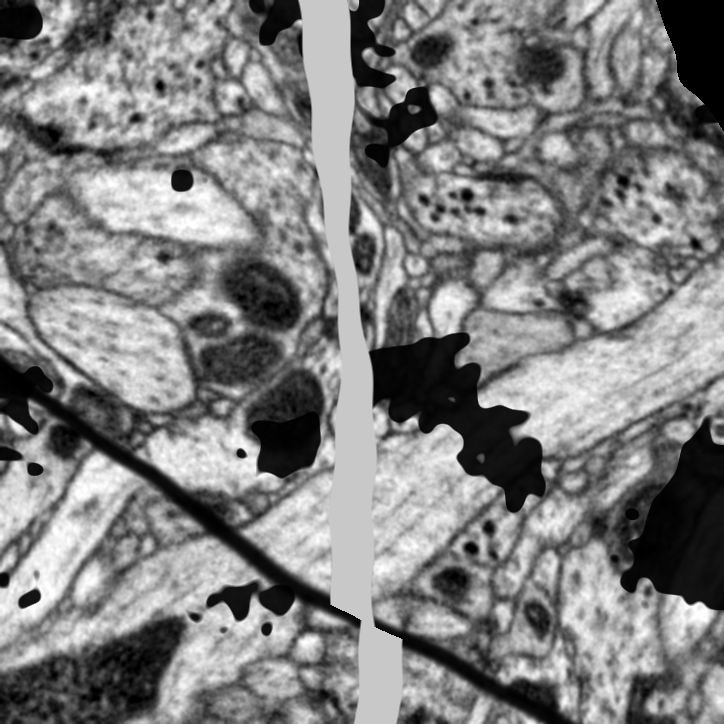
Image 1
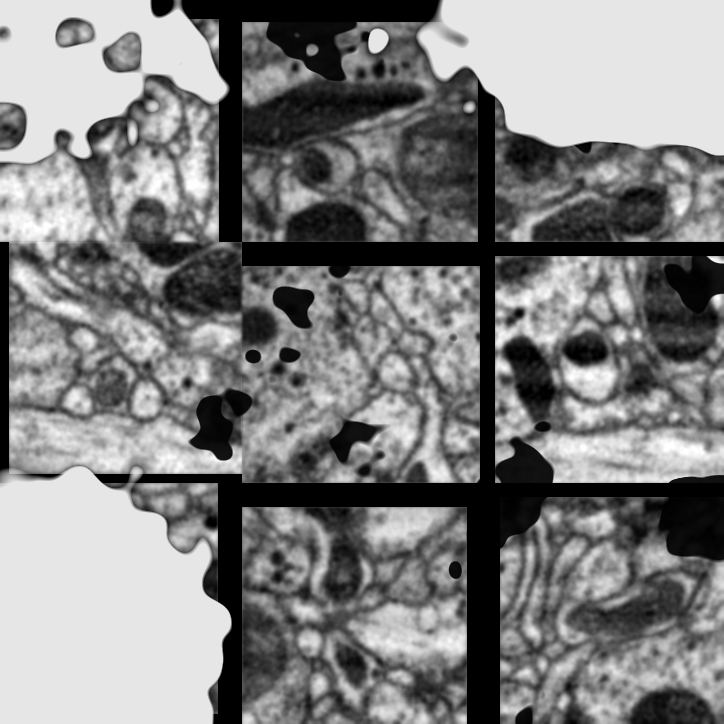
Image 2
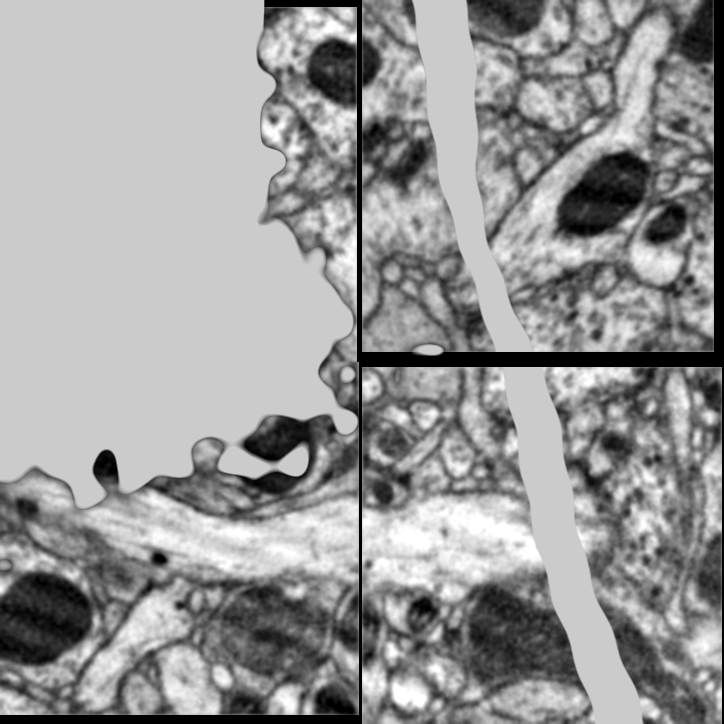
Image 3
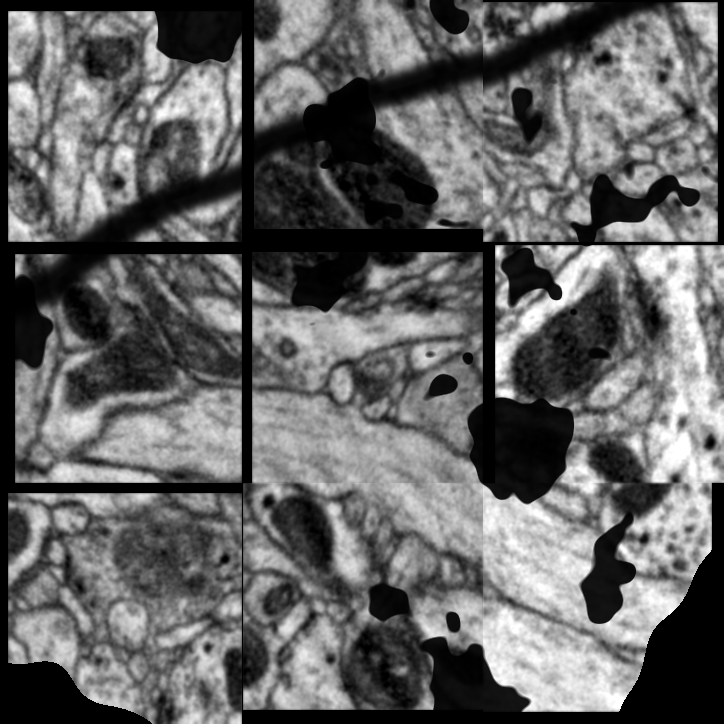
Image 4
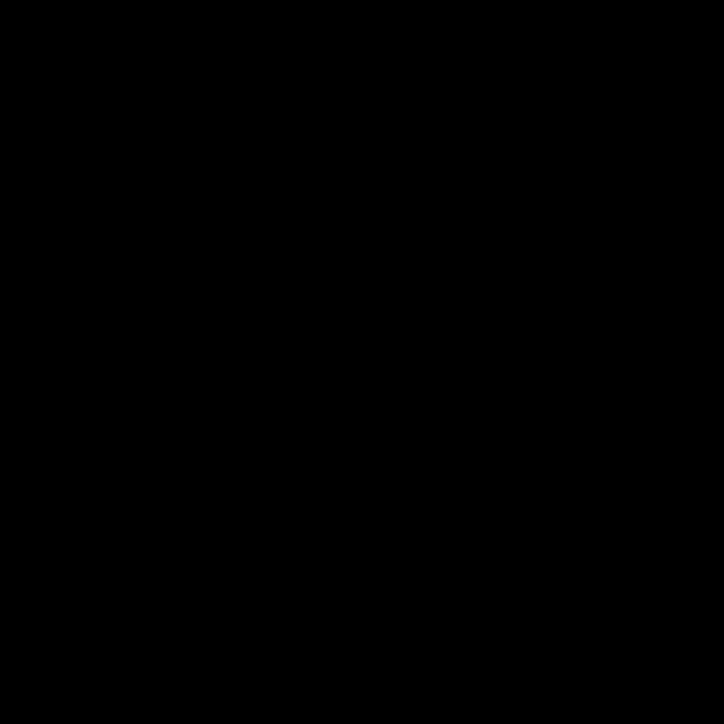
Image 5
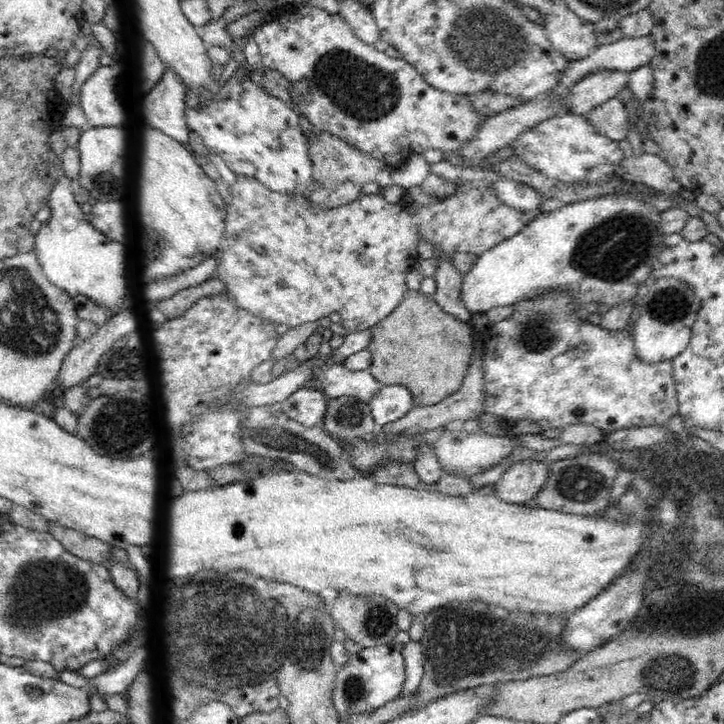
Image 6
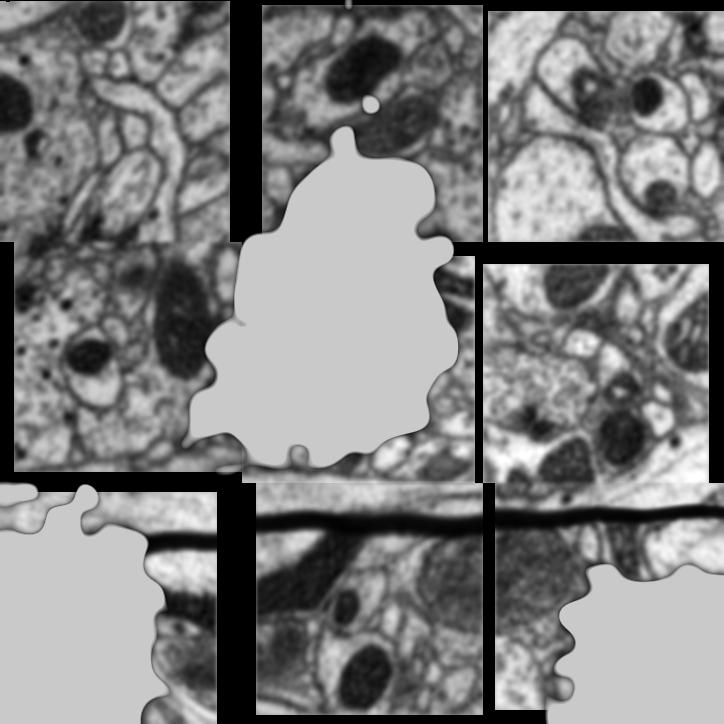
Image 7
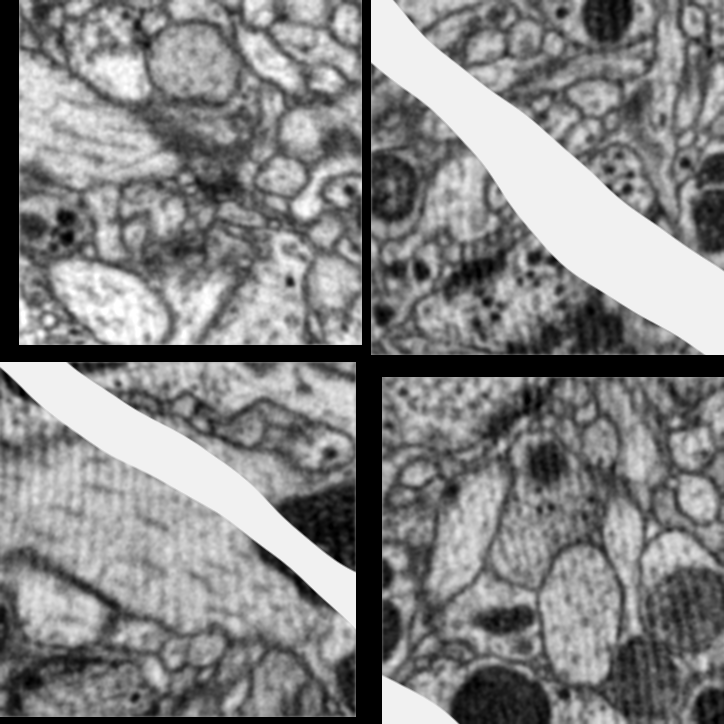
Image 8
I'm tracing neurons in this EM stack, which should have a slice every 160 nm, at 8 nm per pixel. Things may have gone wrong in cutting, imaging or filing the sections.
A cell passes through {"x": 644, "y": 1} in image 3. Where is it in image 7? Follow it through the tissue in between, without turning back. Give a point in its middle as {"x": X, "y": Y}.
{"x": 166, "y": 394}

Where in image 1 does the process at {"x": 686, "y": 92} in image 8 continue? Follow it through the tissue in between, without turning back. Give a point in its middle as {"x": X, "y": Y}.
{"x": 258, "y": 82}

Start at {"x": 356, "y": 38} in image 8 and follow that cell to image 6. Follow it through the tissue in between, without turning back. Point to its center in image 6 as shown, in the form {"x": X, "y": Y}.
{"x": 306, "y": 405}

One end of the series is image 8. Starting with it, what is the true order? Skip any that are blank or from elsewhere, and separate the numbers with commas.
8, 1, 4, 2, 7, 6, 3

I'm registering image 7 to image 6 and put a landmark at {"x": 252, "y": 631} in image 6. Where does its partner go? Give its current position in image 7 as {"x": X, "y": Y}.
{"x": 466, "y": 574}

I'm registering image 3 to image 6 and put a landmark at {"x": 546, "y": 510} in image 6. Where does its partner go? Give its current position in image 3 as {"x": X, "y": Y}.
{"x": 595, "y": 479}

